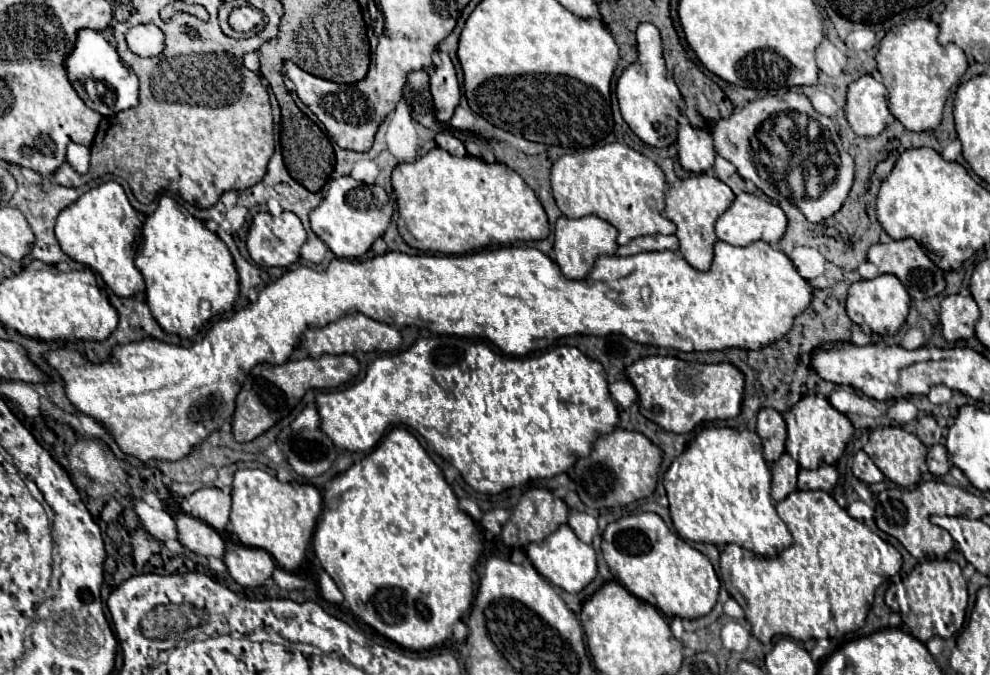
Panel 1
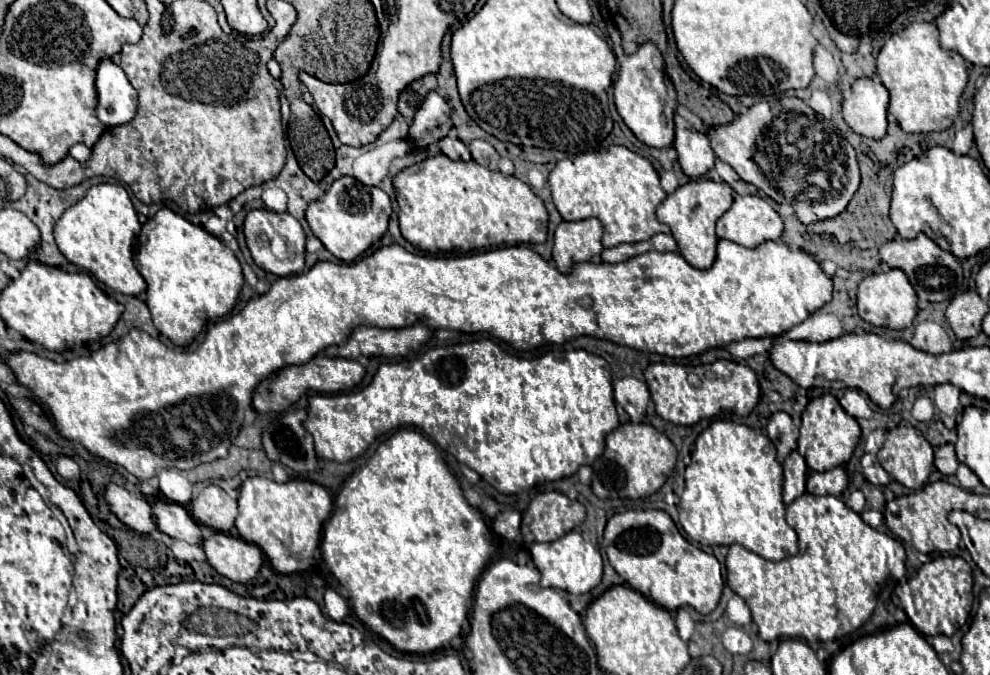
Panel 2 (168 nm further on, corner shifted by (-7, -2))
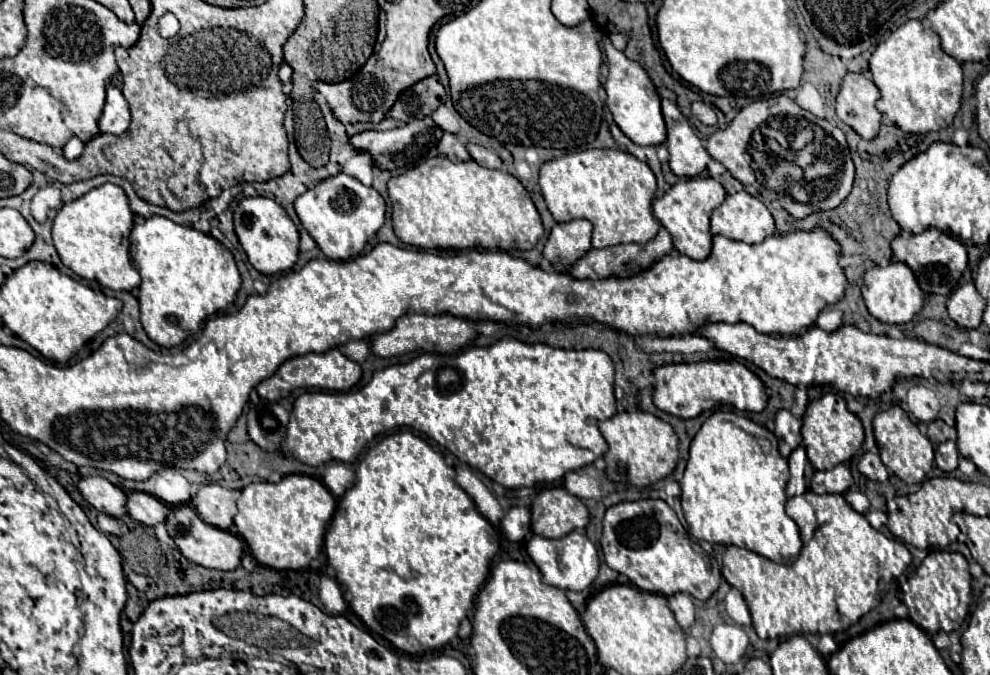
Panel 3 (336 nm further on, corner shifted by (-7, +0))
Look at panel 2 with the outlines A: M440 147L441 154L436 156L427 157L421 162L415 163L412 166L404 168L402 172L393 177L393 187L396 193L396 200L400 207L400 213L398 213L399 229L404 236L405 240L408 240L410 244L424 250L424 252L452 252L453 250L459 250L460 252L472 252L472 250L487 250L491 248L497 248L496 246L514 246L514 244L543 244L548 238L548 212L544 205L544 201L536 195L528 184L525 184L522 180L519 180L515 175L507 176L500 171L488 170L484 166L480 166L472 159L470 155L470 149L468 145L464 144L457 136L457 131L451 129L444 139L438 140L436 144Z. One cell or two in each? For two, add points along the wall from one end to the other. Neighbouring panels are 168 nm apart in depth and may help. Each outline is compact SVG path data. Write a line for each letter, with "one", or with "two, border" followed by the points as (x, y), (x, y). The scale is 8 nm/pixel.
A: two, border (442, 153), (454, 160), (473, 159)

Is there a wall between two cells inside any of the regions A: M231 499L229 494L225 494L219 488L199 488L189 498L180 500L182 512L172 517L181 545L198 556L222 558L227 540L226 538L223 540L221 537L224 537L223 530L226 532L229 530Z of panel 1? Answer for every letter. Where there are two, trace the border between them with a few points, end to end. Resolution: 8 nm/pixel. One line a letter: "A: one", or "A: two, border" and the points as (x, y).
A: two, border (182, 511), (201, 519), (222, 534)

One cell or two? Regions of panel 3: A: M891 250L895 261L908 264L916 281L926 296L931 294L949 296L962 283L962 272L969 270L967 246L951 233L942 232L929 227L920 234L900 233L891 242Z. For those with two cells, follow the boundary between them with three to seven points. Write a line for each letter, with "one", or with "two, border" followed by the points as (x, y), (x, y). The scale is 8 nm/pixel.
A: one

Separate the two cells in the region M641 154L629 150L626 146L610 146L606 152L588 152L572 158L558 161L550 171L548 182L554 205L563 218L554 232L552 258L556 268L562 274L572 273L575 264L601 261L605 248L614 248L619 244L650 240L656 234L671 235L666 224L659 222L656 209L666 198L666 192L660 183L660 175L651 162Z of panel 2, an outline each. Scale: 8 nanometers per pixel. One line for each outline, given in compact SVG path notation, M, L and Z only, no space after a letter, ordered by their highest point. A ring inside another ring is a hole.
M622 145L610 146L606 152L588 152L558 161L550 171L548 182L551 198L563 221L598 218L604 227L605 248L650 240L656 234L671 235L669 226L657 218L656 209L667 194L660 186L660 175L651 159Z
M598 218L563 221L554 232L552 258L562 274L572 273L575 264L601 261L604 227Z

